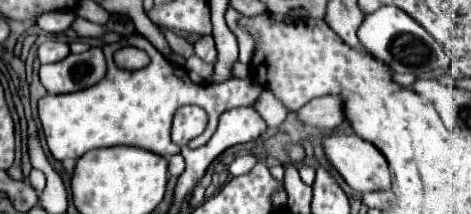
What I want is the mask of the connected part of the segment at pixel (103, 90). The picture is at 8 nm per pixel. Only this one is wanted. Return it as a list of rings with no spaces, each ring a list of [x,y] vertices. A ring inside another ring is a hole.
[[[130,34],[126,36],[126,40],[118,42],[118,44],[106,44],[104,46],[104,56],[106,56],[106,62],[108,62],[108,70],[106,70],[106,78],[102,78],[102,82],[82,90],[82,92],[74,92],[74,94],[46,94],[44,98],[38,100],[38,118],[42,122],[42,130],[44,130],[44,136],[46,136],[46,144],[48,144],[48,150],[52,152],[52,156],[56,160],[64,160],[64,158],[80,158],[82,154],[86,154],[88,150],[92,148],[104,148],[104,146],[136,146],[136,148],[142,148],[142,150],[148,150],[148,152],[158,152],[160,156],[168,158],[172,154],[178,154],[180,148],[170,140],[170,126],[172,126],[172,118],[176,114],[176,110],[180,106],[186,106],[186,104],[194,104],[194,106],[202,106],[208,116],[210,116],[210,122],[208,122],[208,128],[192,140],[192,148],[200,148],[204,146],[210,136],[214,134],[216,126],[218,126],[218,118],[222,116],[222,112],[226,110],[232,110],[232,108],[238,108],[238,106],[252,106],[258,98],[258,94],[262,92],[262,88],[258,84],[254,84],[250,78],[246,80],[232,80],[232,82],[222,82],[222,86],[218,84],[210,84],[210,86],[202,86],[202,84],[194,84],[186,70],[180,68],[180,66],[172,66],[146,38],[142,38],[140,34]],[[124,44],[128,46],[136,46],[136,48],[142,48],[148,56],[150,56],[150,64],[140,68],[140,70],[122,70],[118,66],[114,66],[114,48],[122,48]]]

